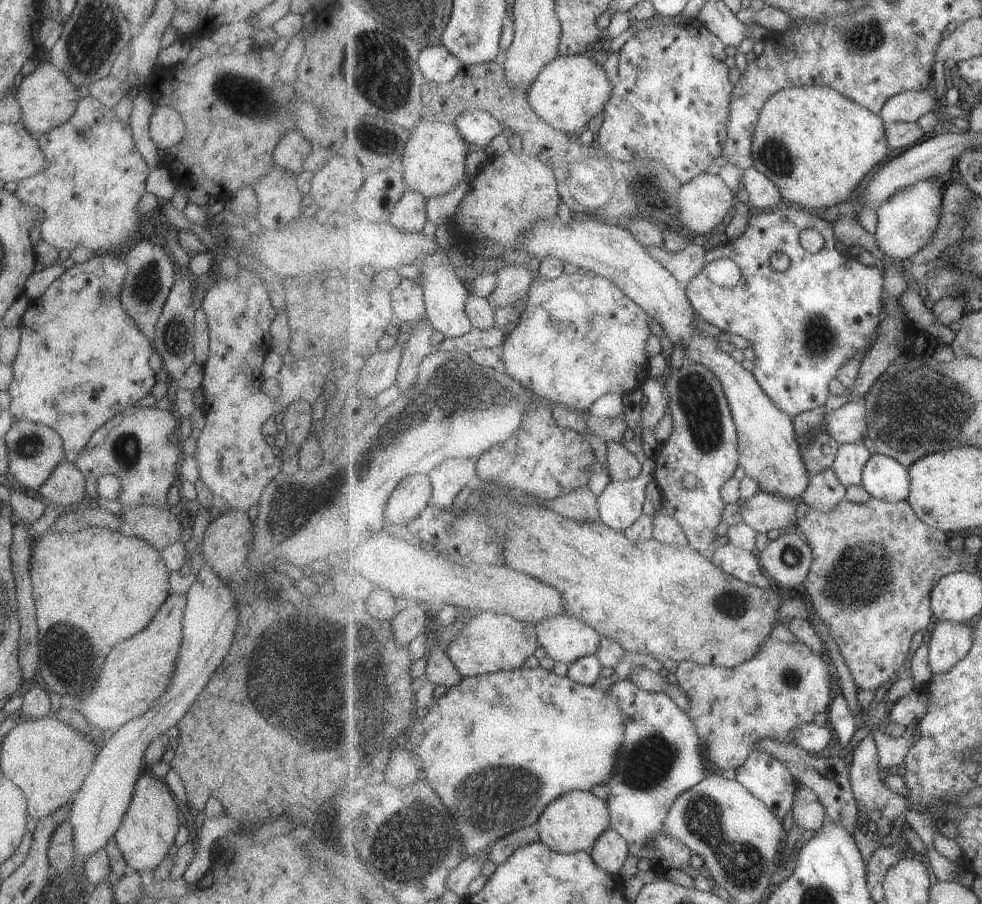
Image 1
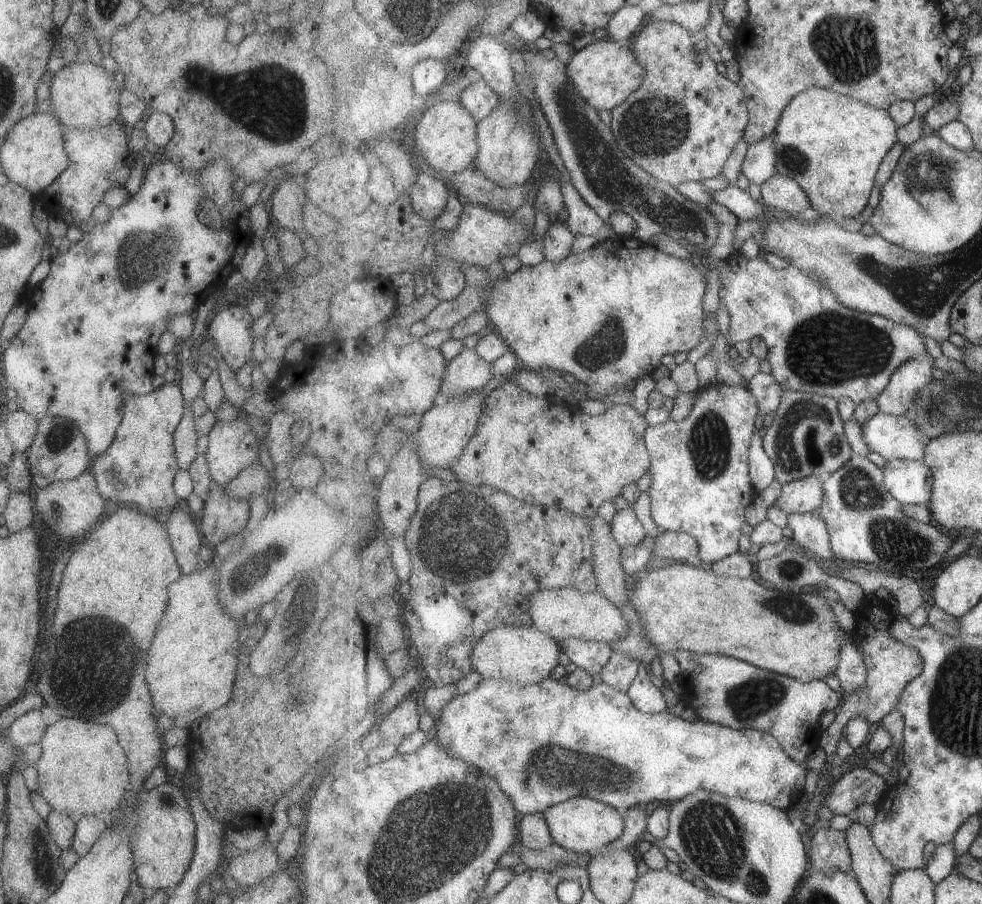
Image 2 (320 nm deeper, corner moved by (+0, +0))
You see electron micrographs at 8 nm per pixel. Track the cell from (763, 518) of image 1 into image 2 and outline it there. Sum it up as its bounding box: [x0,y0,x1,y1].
[775,475,824,515]

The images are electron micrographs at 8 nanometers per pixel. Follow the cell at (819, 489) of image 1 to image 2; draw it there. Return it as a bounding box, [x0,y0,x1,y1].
[787,513,836,561]

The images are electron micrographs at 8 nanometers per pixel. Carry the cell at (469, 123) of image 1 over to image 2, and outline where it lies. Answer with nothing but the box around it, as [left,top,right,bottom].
[460,76,501,122]

